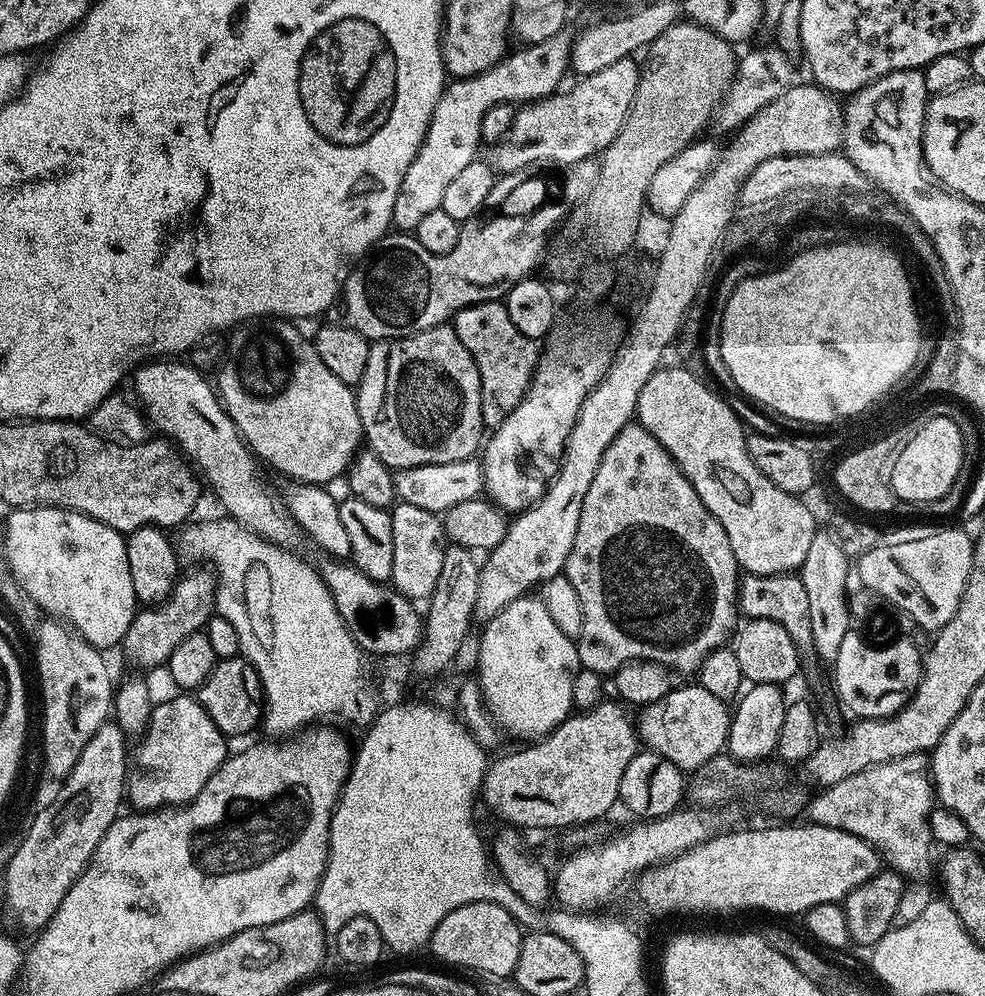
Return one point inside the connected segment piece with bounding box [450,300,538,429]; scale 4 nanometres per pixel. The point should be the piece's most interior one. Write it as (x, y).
(506, 359)

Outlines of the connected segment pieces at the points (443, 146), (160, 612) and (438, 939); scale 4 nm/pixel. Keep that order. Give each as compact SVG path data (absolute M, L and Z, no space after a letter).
M565 30L554 34L554 38L546 38L546 42L520 46L520 49L509 51L504 59L476 76L461 76L453 79L438 98L438 106L434 106L434 114L430 118L430 126L426 130L426 138L414 158L410 162L410 170L402 178L402 186L398 186L398 198L394 198L392 224L401 233L411 233L433 210L442 206L442 198L449 183L470 162L478 159L476 152L482 147L482 118L490 106L499 104L523 105L525 102L543 100L551 96L561 87L564 71L567 73L572 59L573 33Z
M192 566L189 568L192 569L188 573L185 571L177 579L176 585L172 587L172 593L161 604L141 607L130 622L130 630L126 630L122 641L124 656L130 663L137 664L140 668L156 668L159 664L160 667L167 665L170 654L174 654L174 649L178 647L178 642L182 642L182 638L190 638L190 634L201 631L207 625L209 618L214 615L216 607L215 571L204 566Z
M483 900L458 906L458 910L450 910L450 914L438 922L430 949L444 963L441 965L453 969L473 968L476 972L485 972L488 978L508 978L518 966L521 939L522 929L514 917L502 906Z

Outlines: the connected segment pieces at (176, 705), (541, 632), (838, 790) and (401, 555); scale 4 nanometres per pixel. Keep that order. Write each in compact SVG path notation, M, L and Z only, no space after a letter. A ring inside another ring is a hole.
M176 694L173 700L164 700L155 705L148 719L148 729L139 737L140 749L135 749L130 760L126 781L126 800L136 810L163 810L169 806L183 806L193 800L206 786L209 778L224 765L230 755L229 741L214 726L214 718L206 714L199 699L192 694Z
M532 594L519 596L514 602L507 604L494 619L489 620L487 624L483 625L482 631L480 632L482 654L476 663L480 692L484 695L484 702L487 704L489 712L491 712L493 720L496 721L497 725L499 725L507 735L509 732L512 736L521 736L521 738L524 739L524 742L535 742L547 736L548 733L553 732L561 722L573 715L574 705L572 702L572 695L574 694L574 686L576 685L576 674L581 669L580 659L576 653L576 640L573 639L573 637L568 637L567 634L560 629L560 624L552 617L551 610L548 609L542 601L535 600L534 597L535 595Z
M918 752L916 754L910 754L909 756L903 756L902 758L894 758L890 762L882 762L878 766L870 766L866 770L858 770L858 774L850 774L850 778L842 778L842 782L821 787L817 792L820 793L818 793L817 796L813 795L806 805L806 816L811 823L817 824L818 826L833 828L834 830L849 832L858 838L862 838L867 844L871 844L877 852L882 854L883 863L887 865L889 869L900 873L901 876L907 878L909 881L922 880L927 876L931 868L933 871L934 860L932 864L931 848L934 848L934 841L928 826L928 816L932 813L934 807L934 789L932 787L932 778L930 775L930 760L925 753Z
M400 502L391 509L394 530L394 570L390 581L396 591L413 602L427 601L441 573L446 537L443 519L430 510Z

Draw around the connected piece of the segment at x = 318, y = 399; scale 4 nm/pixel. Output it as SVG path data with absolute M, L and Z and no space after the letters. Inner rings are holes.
M257 318L231 329L229 336L232 337L227 337L224 355L219 361L218 375L215 377L217 380L214 380L214 384L218 389L220 403L228 412L228 417L234 422L234 426L240 431L240 436L248 445L253 456L259 458L265 465L268 463L270 467L281 472L282 475L289 476L292 482L328 486L331 485L331 480L336 480L339 476L341 479L347 473L348 467L352 465L353 458L355 458L357 452L361 451L364 427L358 414L355 391L338 378L334 378L334 374L330 374L330 370L326 370L326 362L322 362L322 358L318 358L315 343L309 337L307 340L296 328L299 327L287 318Z

